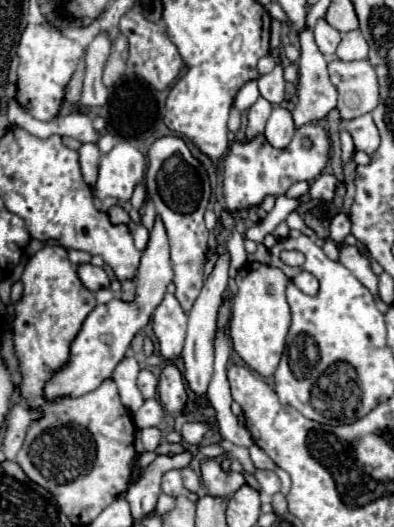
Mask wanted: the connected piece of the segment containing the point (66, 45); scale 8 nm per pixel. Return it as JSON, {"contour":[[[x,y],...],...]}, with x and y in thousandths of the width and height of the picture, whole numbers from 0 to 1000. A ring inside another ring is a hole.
{"contour":[[[69,46],[63,61],[48,76],[43,95],[48,118],[48,152],[43,152],[43,194],[89,224],[129,228],[145,220],[150,201],[165,182],[165,163],[195,129],[201,110],[211,106],[211,91],[201,80],[165,72],[150,57],[114,46]]]}

